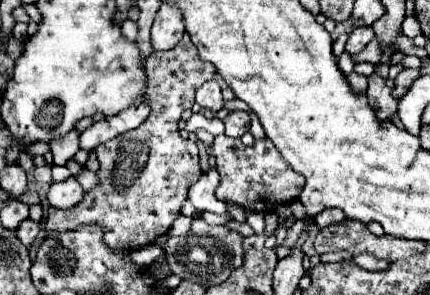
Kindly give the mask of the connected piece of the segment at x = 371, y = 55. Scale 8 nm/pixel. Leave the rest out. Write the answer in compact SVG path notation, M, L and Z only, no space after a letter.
M374 37L368 45L366 45L366 49L362 49L358 55L354 55L352 59L354 61L370 61L370 63L378 63L380 59L382 59L382 55L384 55L384 47L382 47L382 43L378 41L378 37Z

